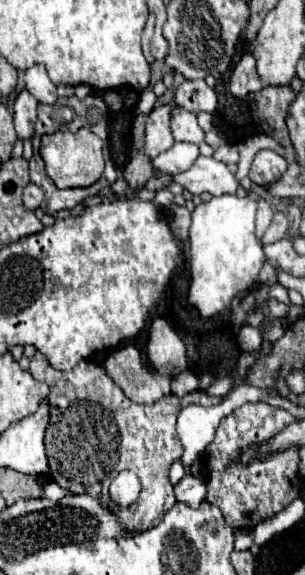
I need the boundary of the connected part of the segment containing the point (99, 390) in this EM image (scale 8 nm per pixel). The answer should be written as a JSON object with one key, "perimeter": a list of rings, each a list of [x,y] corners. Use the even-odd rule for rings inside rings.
{"perimeter":[[[37,351],[31,359],[29,373],[51,387],[49,425],[45,429],[45,449],[51,479],[67,493],[87,493],[103,507],[107,507],[119,521],[123,531],[147,531],[161,523],[163,515],[177,503],[173,485],[169,483],[169,467],[181,459],[183,449],[177,439],[177,413],[185,405],[217,405],[221,397],[209,397],[201,391],[185,397],[167,395],[151,405],[139,405],[125,397],[125,393],[103,373],[103,367],[93,361],[81,361],[71,371],[57,371]],[[123,469],[135,471],[141,479],[141,495],[137,503],[127,509],[117,507],[109,497],[109,485]]]}

